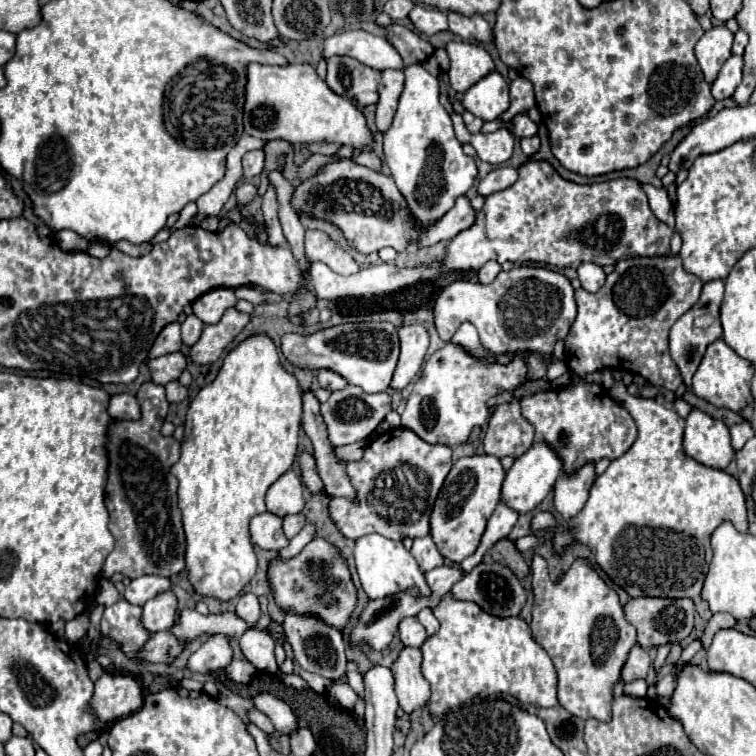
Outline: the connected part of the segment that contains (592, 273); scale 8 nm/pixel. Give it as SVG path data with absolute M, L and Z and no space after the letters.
M582 263L578 267L578 279L582 283L582 289L586 289L590 293L596 293L606 283L606 273L596 263Z

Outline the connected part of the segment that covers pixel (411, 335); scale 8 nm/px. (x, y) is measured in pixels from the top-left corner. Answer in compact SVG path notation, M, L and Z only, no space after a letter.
M420 323L402 325L398 335L400 335L400 359L398 359L398 367L394 371L392 387L404 389L412 379L416 379L416 375L424 363L430 335L428 335L426 327Z

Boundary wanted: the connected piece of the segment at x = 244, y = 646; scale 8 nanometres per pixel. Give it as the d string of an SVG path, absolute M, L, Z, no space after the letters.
M248 629L238 641L244 657L260 671L276 673L278 663L274 659L274 639L260 629Z

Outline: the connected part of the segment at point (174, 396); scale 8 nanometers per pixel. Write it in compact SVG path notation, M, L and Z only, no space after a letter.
M178 381L166 383L164 389L166 389L166 399L168 399L170 403L178 403L178 401L182 401L182 399L188 395L188 389L186 389L184 385L180 385Z

